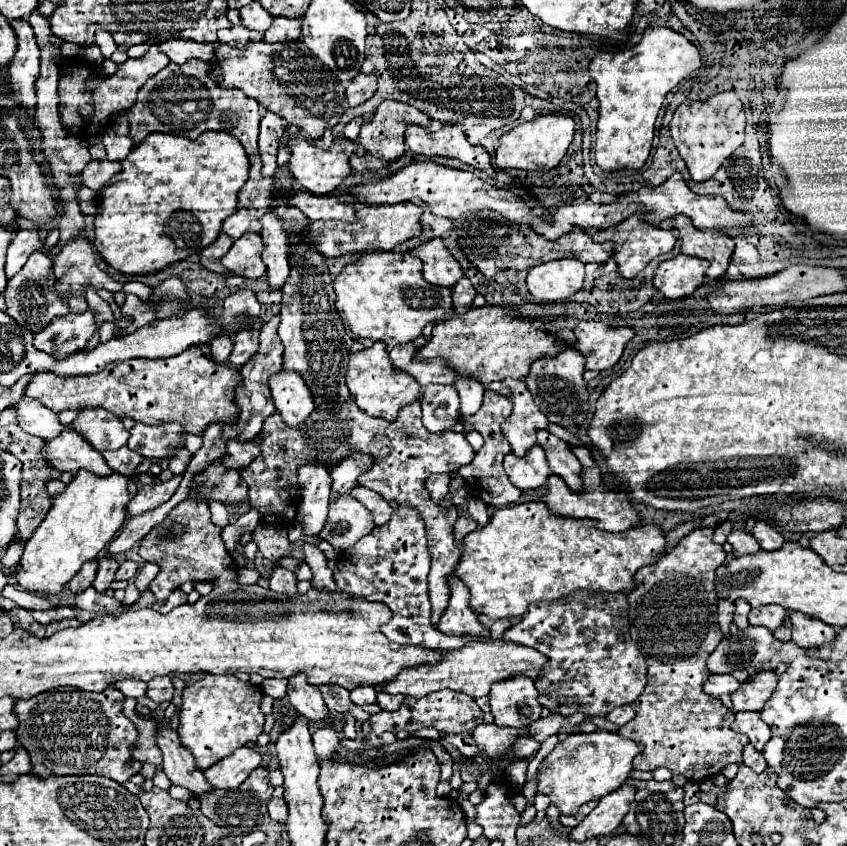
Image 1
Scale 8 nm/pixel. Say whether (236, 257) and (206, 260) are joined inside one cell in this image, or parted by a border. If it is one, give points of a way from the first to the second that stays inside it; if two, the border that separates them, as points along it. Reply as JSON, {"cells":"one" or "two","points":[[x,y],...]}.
{"cells":"two","points":[[229,274],[227,268],[223,266],[221,258],[223,258],[223,256],[227,254],[227,252],[231,249],[231,246],[233,245],[234,241]]}

